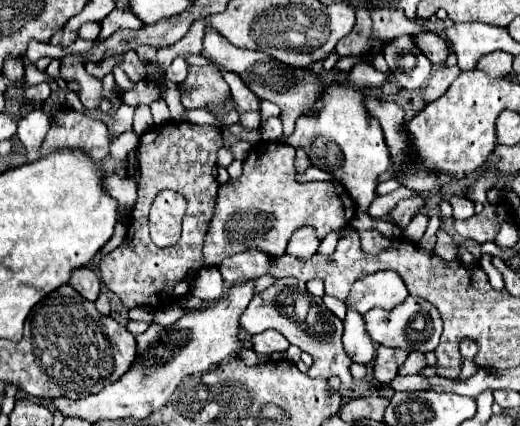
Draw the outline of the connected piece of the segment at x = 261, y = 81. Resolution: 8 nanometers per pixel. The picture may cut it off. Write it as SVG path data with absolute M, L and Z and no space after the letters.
M208 28L204 34L202 56L206 56L210 62L222 66L224 70L238 74L242 78L242 82L246 86L250 86L250 90L260 100L274 102L282 110L284 134L292 134L292 128L294 128L294 122L298 120L298 116L312 114L316 100L324 94L324 90L328 86L320 74L312 72L312 68L294 68L294 66L288 66L288 64L274 60L272 56L268 56L264 52L250 52L250 50L236 48L224 36L220 36L214 28Z

